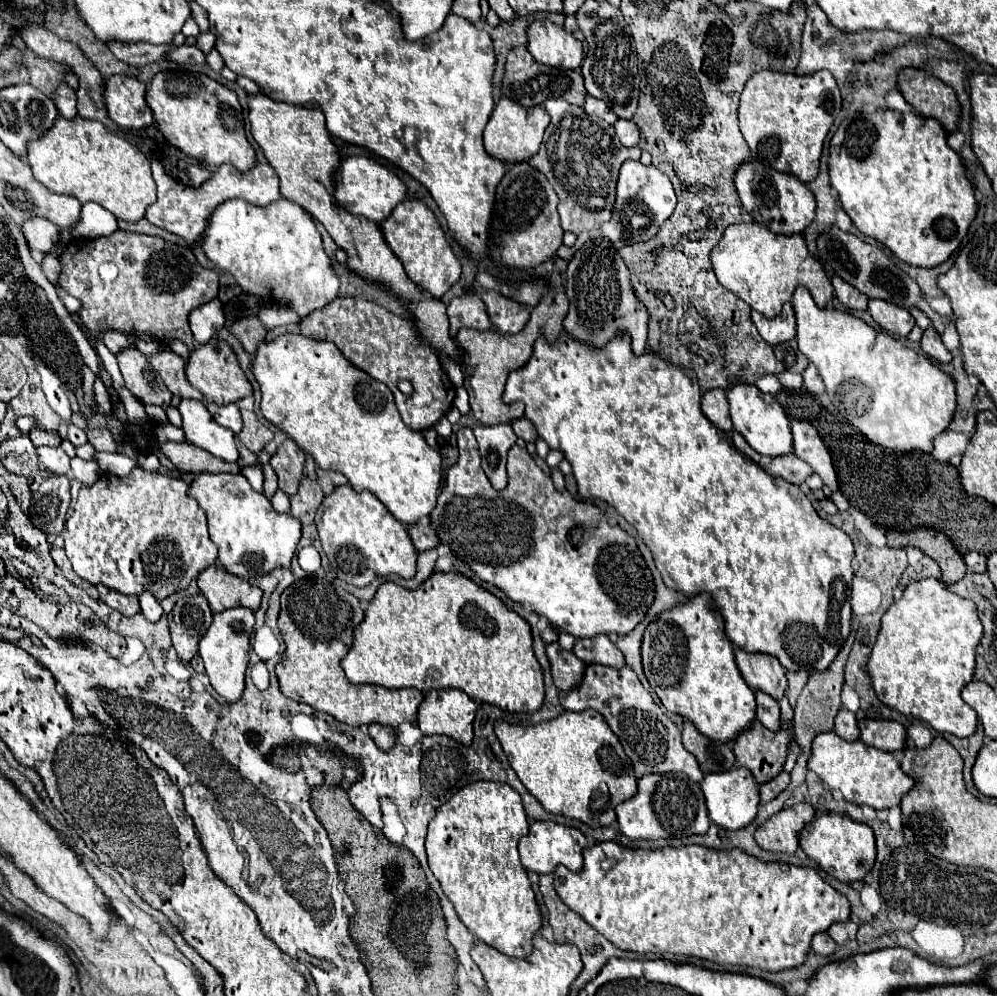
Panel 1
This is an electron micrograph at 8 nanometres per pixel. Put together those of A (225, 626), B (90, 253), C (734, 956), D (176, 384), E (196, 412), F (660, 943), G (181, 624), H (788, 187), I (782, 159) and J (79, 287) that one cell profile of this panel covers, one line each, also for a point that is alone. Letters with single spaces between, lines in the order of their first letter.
A
B J
C F
D
E
G
H
I

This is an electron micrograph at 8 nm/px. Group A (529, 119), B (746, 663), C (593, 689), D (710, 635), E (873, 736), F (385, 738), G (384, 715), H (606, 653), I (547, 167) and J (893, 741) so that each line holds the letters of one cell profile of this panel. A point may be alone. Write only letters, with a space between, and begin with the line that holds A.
A
B
C
D
E J
F
G
H
I

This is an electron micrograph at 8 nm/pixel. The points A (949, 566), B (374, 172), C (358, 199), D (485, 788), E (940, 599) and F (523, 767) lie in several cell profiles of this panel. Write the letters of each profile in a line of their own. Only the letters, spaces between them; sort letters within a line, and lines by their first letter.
A
B C
D
E
F

